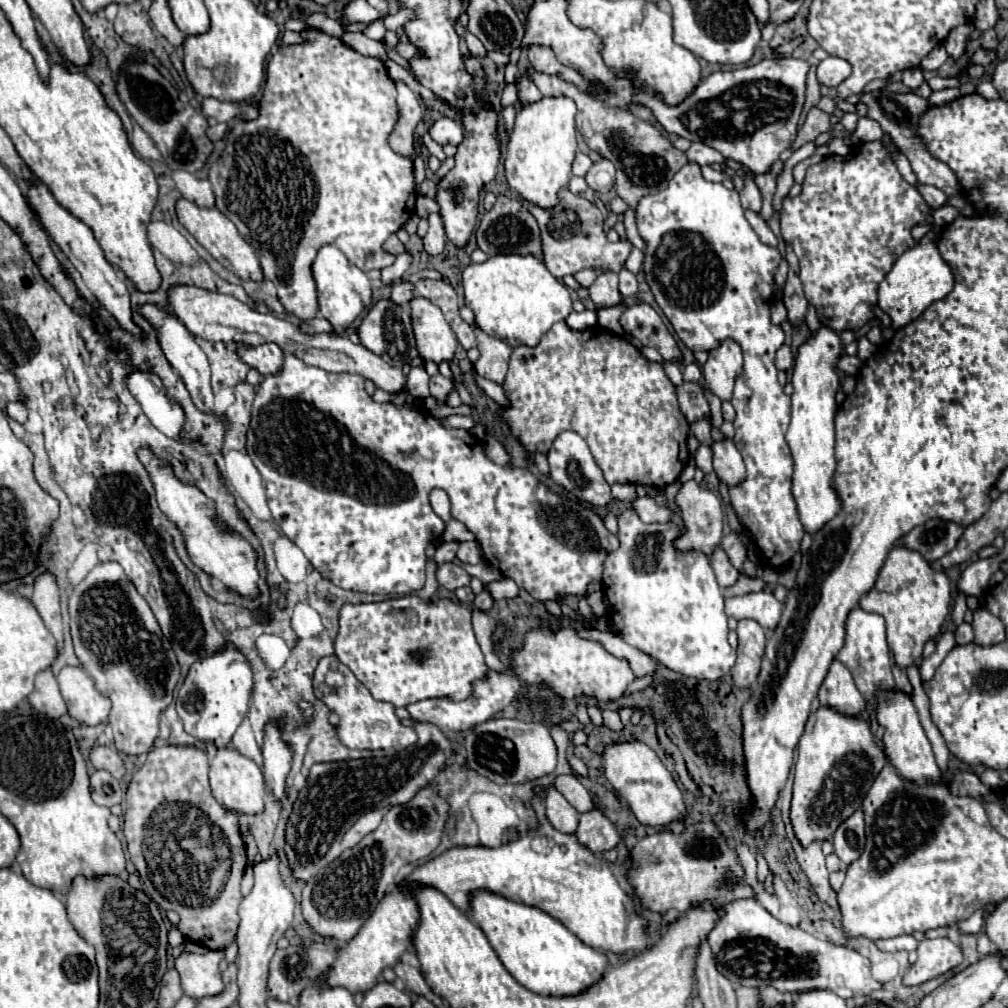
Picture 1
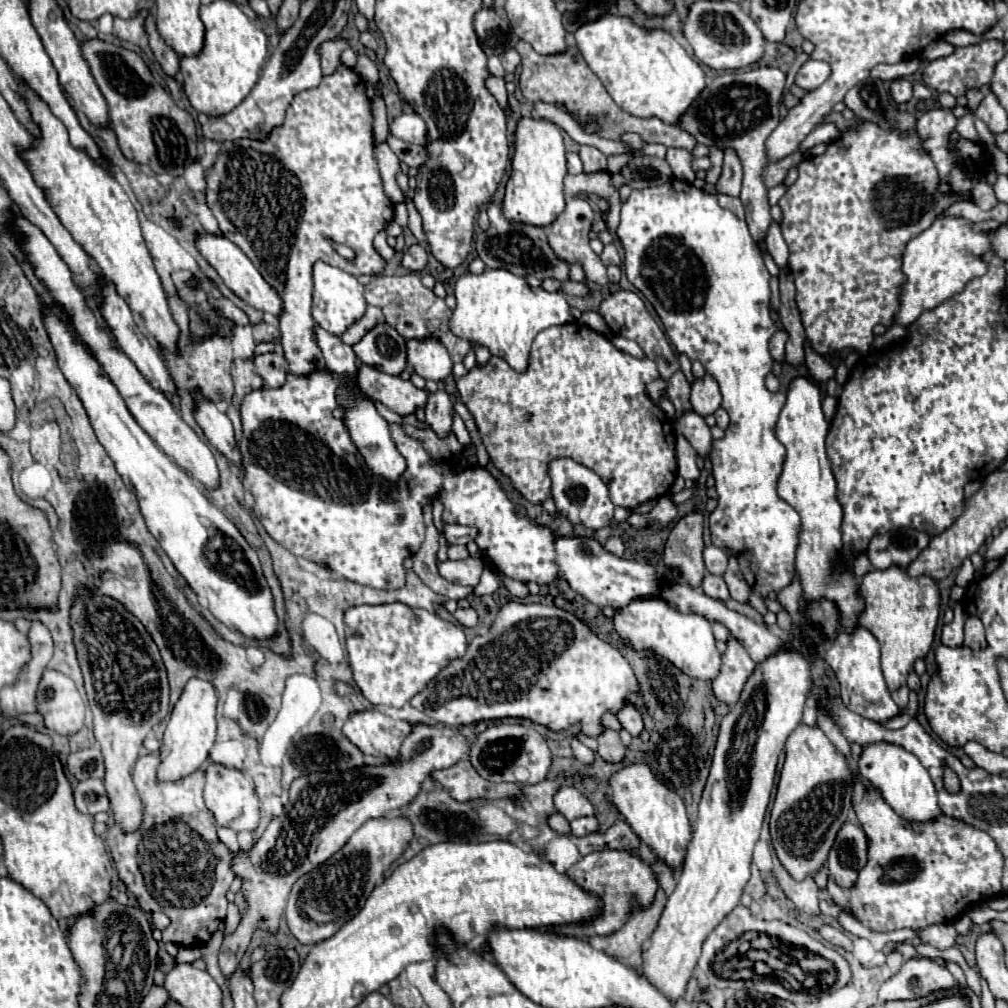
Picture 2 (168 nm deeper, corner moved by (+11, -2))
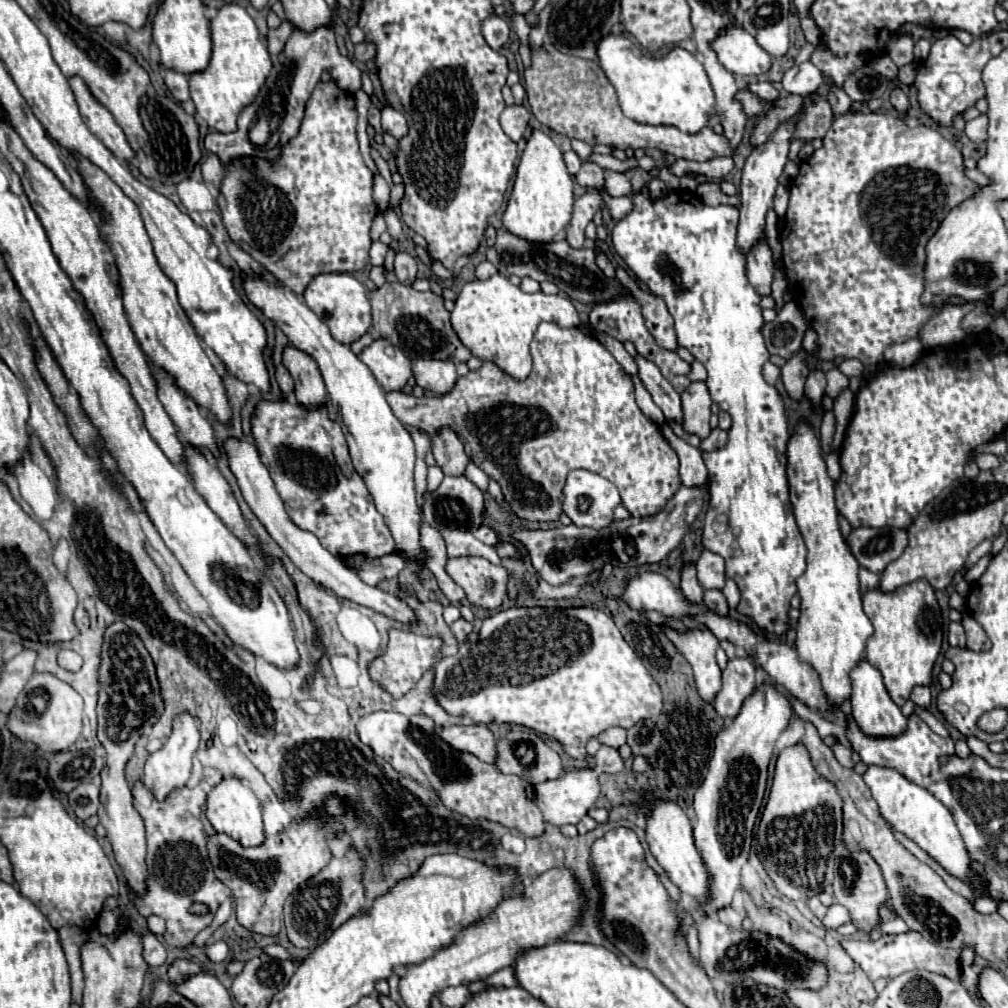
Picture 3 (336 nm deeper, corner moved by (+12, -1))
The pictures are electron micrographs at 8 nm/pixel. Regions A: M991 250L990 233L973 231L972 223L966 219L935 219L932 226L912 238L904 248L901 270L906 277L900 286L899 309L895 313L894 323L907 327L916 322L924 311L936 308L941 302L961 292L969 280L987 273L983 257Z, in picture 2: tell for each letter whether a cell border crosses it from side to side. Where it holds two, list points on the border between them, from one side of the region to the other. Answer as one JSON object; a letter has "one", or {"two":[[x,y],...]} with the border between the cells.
{"A":"one"}

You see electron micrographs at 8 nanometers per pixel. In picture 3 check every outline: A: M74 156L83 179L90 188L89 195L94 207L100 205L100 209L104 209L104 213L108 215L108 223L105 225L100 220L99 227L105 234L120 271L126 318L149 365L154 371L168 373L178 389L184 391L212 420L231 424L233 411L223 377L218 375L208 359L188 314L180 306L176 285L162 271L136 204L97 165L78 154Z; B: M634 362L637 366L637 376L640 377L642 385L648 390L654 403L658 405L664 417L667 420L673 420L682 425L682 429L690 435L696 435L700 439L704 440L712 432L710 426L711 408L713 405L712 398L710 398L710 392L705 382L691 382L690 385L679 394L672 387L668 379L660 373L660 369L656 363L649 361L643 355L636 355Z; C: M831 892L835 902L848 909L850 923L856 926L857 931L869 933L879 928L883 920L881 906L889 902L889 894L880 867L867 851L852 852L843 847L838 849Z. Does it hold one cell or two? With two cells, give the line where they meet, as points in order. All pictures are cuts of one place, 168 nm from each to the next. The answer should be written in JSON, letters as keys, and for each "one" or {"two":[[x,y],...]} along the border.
{"A":"one","B":{"two":[[681,394],[682,409],[681,423]]},"C":"one"}

